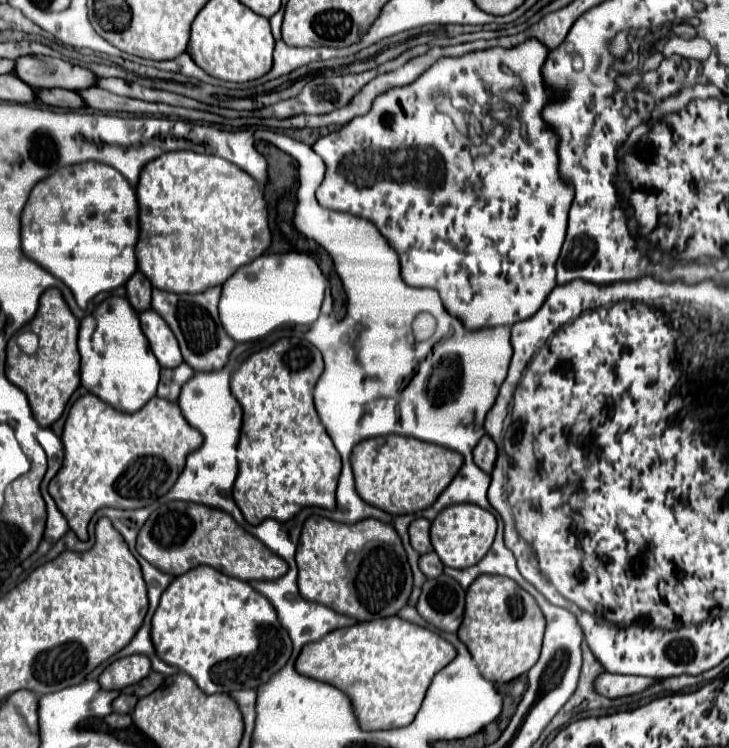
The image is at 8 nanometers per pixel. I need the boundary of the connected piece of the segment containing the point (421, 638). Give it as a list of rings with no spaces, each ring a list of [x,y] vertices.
[[[391,616],[333,630],[319,642],[305,644],[295,660],[295,670],[345,692],[363,730],[387,730],[413,722],[431,678],[455,654],[455,648],[439,634]]]

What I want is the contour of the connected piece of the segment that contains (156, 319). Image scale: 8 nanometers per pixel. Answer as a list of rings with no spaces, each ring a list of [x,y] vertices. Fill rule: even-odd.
[[[147,310],[139,314],[139,322],[141,322],[141,330],[149,340],[149,346],[153,350],[153,354],[157,356],[159,364],[165,368],[175,368],[183,362],[181,352],[179,352],[179,344],[171,332],[171,328],[167,328],[167,324],[163,322],[163,318],[155,312],[155,310]]]

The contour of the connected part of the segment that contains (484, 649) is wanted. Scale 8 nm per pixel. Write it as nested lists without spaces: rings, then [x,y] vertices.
[[[479,576],[467,590],[465,616],[457,630],[459,640],[471,652],[473,664],[491,682],[509,682],[525,674],[541,652],[545,618],[537,602],[515,580],[505,576]]]

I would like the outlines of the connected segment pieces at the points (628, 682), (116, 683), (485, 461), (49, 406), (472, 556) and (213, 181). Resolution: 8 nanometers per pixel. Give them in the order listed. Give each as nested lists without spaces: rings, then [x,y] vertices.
[[[603,672],[599,678],[595,678],[595,692],[599,692],[605,698],[623,698],[639,694],[655,684],[659,684],[659,678],[647,678],[647,676],[621,676],[621,674],[609,674]]]
[[[133,654],[127,658],[119,658],[113,664],[109,664],[101,676],[99,684],[103,690],[121,690],[129,684],[135,684],[143,680],[151,672],[151,662],[143,654]]]
[[[485,434],[485,436],[479,440],[479,444],[475,446],[473,458],[475,458],[475,464],[477,464],[483,472],[491,474],[493,464],[495,464],[495,458],[497,458],[497,448],[495,448],[495,442],[493,442],[487,434]]]
[[[57,288],[45,290],[39,300],[39,310],[27,330],[39,336],[39,348],[35,354],[25,354],[19,350],[15,342],[7,344],[7,360],[5,360],[5,376],[17,388],[21,388],[31,404],[33,416],[41,426],[51,426],[61,414],[79,386],[79,352],[77,352],[77,332],[79,320],[71,314],[69,306],[65,304],[61,292]]]
[[[455,504],[439,512],[439,516],[431,524],[431,544],[441,558],[441,562],[449,568],[469,568],[477,564],[493,544],[497,530],[497,520],[489,510],[483,510],[475,504]]]
[[[191,150],[165,152],[143,168],[135,190],[139,202],[137,266],[159,290],[197,294],[205,288],[223,284],[237,268],[253,262],[271,244],[271,230],[267,224],[267,208],[261,188],[247,172],[223,158]]]

